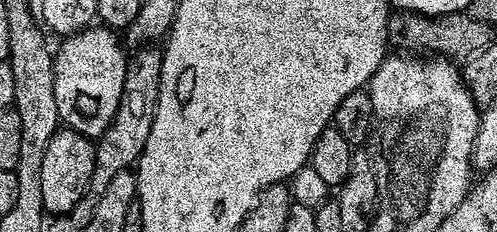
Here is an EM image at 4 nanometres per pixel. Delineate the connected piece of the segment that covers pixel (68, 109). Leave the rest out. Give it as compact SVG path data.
M89 26L82 32L75 32L73 36L63 37L59 41L60 49L55 49L52 57L52 85L54 86L54 102L58 106L61 121L71 131L79 132L82 136L99 138L108 129L122 98L124 79L126 78L126 55L112 41L113 33L100 26Z

